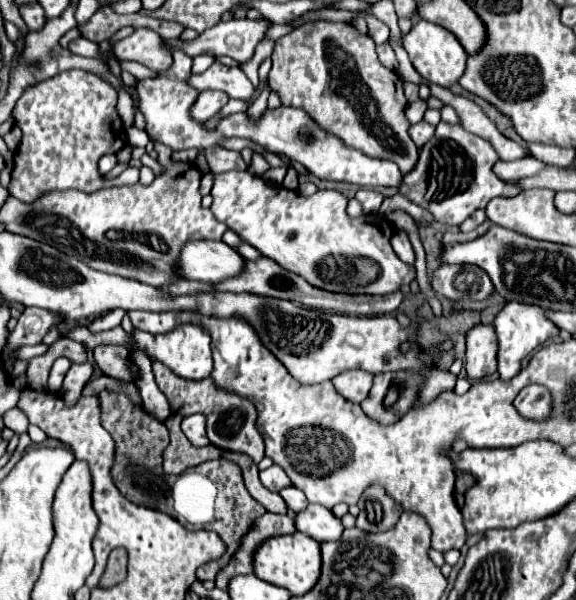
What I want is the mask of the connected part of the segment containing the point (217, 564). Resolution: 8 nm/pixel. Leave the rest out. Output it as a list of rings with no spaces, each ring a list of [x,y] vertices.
[[[209,460],[209,462],[203,462],[199,464],[199,470],[197,472],[203,472],[203,476],[211,476],[211,480],[215,480],[215,484],[219,484],[219,496],[217,496],[217,502],[215,502],[215,520],[211,524],[207,524],[209,530],[215,530],[227,544],[227,552],[211,562],[211,564],[205,564],[197,570],[197,578],[199,580],[215,580],[215,576],[219,574],[219,570],[223,570],[229,560],[233,558],[233,554],[239,550],[239,544],[243,540],[243,536],[251,530],[251,524],[263,516],[263,512],[267,512],[257,500],[251,498],[251,494],[247,492],[245,484],[243,484],[243,476],[241,476],[241,468],[229,460]]]

